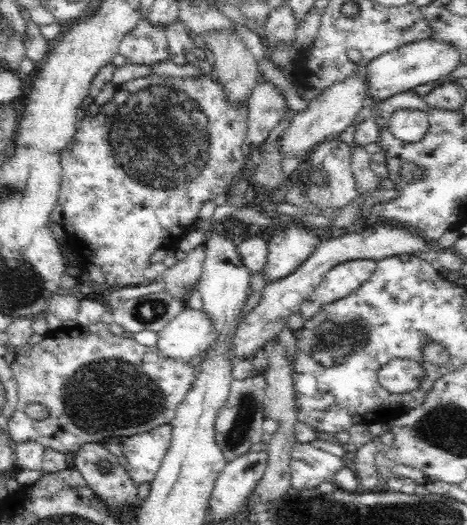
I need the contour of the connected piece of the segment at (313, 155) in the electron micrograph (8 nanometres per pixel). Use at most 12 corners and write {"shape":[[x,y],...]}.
{"shape":[[318,143],[312,170],[328,186],[311,185],[313,205],[337,214],[358,196],[348,146]]}

